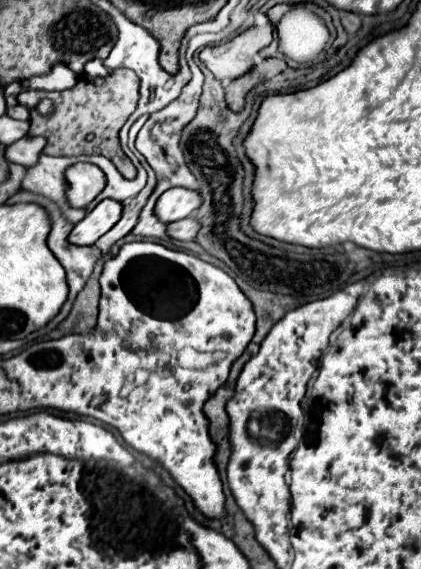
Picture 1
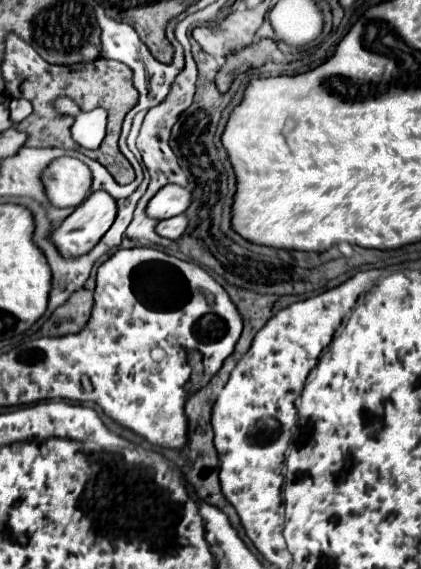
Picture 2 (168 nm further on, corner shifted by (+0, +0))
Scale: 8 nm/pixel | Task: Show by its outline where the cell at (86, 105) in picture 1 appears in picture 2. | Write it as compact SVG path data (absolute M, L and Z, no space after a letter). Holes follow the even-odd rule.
M8 33L6 35L6 57L4 57L4 79L8 79L8 81L12 79L12 83L18 85L20 97L28 99L34 107L34 111L22 123L16 125L18 131L28 135L28 139L26 139L28 147L72 149L72 145L76 145L72 141L72 135L70 135L70 127L74 123L74 117L72 115L60 115L54 109L54 101L58 97L72 99L82 111L90 111L98 105L114 105L114 127L108 127L108 133L104 137L104 147L100 147L96 151L88 151L82 147L78 147L78 149L82 153L86 153L88 157L100 161L114 175L116 183L126 185L130 181L134 181L134 169L118 149L118 137L120 137L122 121L124 121L126 113L138 101L138 91L132 85L132 71L124 63L98 57L92 63L74 63L72 67L50 65L28 43L24 43L16 33Z

